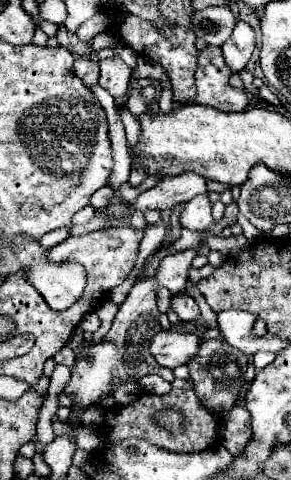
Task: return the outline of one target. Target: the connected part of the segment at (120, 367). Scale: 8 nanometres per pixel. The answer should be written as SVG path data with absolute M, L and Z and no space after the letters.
M187 249L187 251L179 251L179 253L169 253L165 257L161 257L159 261L159 269L151 279L139 281L131 293L127 295L125 303L119 307L119 313L115 317L115 323L111 325L111 331L107 333L107 337L99 343L99 345L91 345L91 347L81 347L81 331L77 331L71 341L69 347L75 351L75 355L79 355L81 359L77 359L75 371L71 373L71 381L65 387L67 393L73 393L73 401L79 403L77 409L87 409L91 405L97 405L99 399L113 391L113 381L125 381L129 377L143 377L149 373L157 373L161 375L165 381L173 381L175 375L171 369L165 367L157 367L157 361L153 361L153 357L149 355L149 339L161 331L159 327L159 309L157 309L157 291L159 289L169 289L169 291L181 291L185 289L185 283L189 279L187 271L191 267L191 261L197 257L197 249Z

